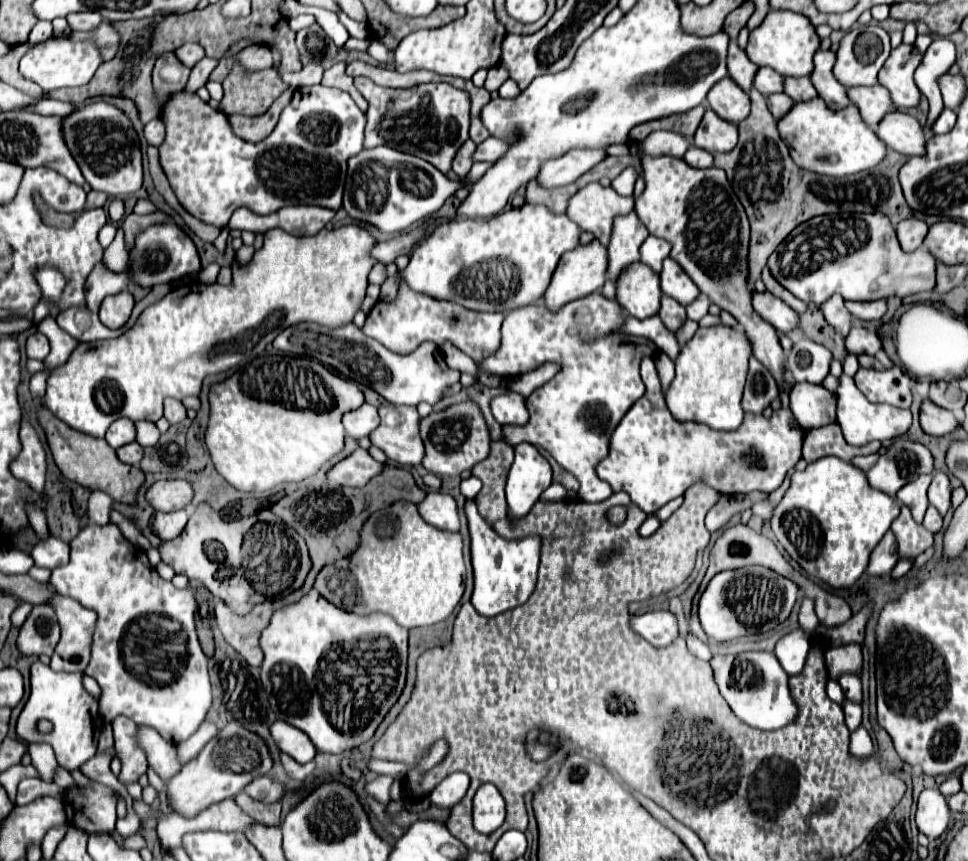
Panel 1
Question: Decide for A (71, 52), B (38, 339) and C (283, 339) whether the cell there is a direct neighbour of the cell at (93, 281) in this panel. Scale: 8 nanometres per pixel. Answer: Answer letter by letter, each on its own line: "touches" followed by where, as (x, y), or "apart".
A: apart
B: apart
C: apart

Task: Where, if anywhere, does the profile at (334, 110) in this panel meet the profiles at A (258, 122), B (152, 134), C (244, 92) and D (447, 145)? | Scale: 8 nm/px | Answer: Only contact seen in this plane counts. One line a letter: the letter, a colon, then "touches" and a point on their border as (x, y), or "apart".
A: touches (267, 134)
B: touches (164, 132)
C: touches (223, 112)
D: touches (364, 129)

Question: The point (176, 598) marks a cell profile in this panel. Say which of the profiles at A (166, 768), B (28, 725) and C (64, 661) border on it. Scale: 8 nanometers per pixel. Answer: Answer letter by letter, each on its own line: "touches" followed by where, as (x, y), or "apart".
A: touches (158, 733)
B: touches (97, 710)
C: touches (94, 623)

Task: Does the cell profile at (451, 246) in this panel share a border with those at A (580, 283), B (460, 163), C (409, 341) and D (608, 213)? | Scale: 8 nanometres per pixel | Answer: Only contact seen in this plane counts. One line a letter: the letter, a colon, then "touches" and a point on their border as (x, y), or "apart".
A: touches (555, 268)
B: apart
C: touches (438, 298)
D: touches (573, 221)

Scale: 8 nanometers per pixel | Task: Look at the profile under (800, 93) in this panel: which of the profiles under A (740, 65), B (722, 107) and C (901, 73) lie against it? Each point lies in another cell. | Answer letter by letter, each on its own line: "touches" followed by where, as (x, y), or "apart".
A: apart
B: apart
C: apart

